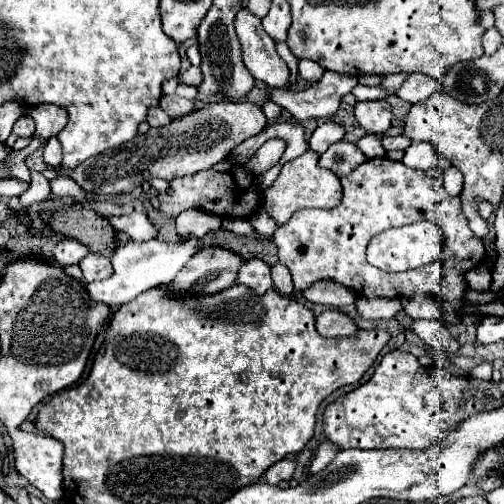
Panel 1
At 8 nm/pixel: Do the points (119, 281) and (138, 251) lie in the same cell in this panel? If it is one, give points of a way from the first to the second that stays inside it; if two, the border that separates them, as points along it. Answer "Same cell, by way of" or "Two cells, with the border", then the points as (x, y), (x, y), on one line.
Same cell, by way of (123, 262)

